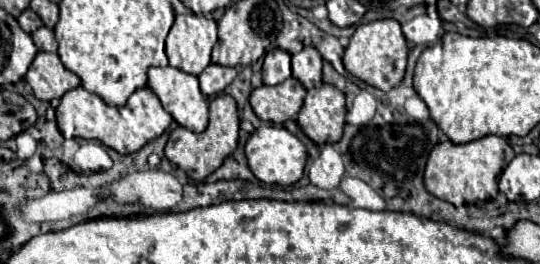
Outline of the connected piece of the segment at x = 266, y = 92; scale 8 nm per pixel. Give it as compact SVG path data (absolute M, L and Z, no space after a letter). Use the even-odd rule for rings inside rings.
M287 79L279 85L261 85L253 89L249 103L261 121L281 125L293 119L305 99L305 87L297 79Z

